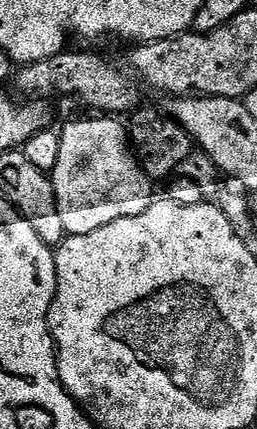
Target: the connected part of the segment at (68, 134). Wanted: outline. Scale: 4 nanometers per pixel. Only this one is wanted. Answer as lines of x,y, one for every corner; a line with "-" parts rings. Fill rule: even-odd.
91,115
88,121
71,121
60,132
61,149
57,165
49,173
53,183
53,191
57,195
55,211
61,215
63,232
67,235
85,235
89,231
97,231
97,227
105,227
105,223
113,223
122,217
141,215
150,207
153,200
151,188
153,182
143,171
132,146
129,144
129,129
122,120
111,115

